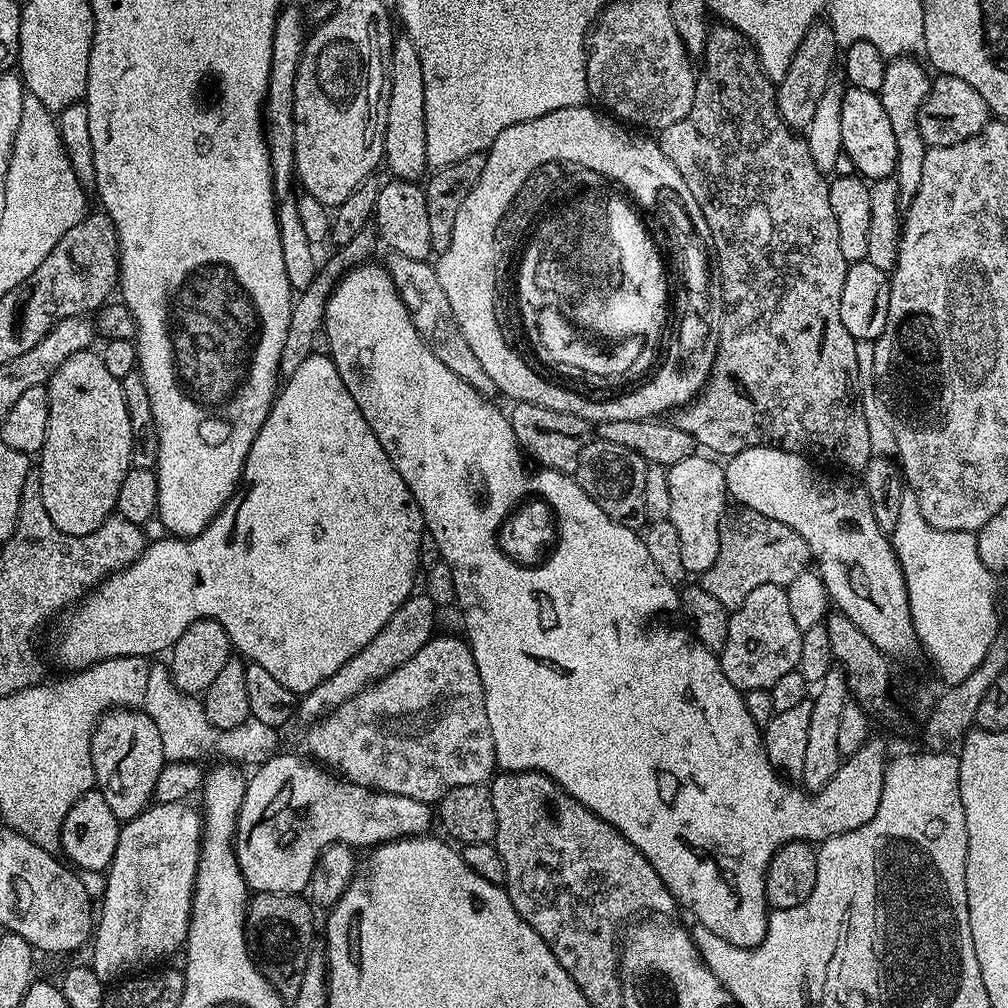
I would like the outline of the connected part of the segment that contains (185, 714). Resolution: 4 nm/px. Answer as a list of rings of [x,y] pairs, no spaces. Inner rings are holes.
[[[150,663],[150,678],[146,685],[146,698],[142,710],[158,726],[158,735],[162,738],[162,754],[165,761],[182,762],[183,760],[201,759],[200,752],[208,756],[220,756],[226,762],[237,765],[265,764],[270,757],[277,755],[277,729],[266,726],[266,722],[258,722],[258,718],[249,716],[242,726],[233,728],[215,728],[206,718],[203,699],[180,691],[172,678],[172,669],[167,663]]]

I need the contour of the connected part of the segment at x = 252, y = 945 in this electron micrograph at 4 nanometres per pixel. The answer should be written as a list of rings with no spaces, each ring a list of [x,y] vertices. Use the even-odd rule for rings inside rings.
[[[257,892],[249,899],[248,911],[244,914],[248,951],[259,966],[260,973],[285,1002],[298,998],[302,974],[306,974],[306,958],[310,958],[314,943],[312,935],[318,932],[318,928],[312,925],[312,912],[313,905],[303,895]]]

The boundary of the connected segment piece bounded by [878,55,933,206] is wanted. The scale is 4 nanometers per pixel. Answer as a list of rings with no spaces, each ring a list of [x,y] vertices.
[[[911,55],[891,57],[886,66],[882,90],[878,93],[882,110],[886,110],[886,115],[890,118],[894,142],[898,145],[895,178],[900,191],[900,203],[904,206],[912,203],[912,196],[918,194],[918,186],[922,182],[922,162],[926,162],[929,147],[918,131],[918,110],[922,110],[922,102],[926,102],[926,94],[930,94],[933,82],[933,77],[928,76],[929,69],[912,59],[916,58]]]

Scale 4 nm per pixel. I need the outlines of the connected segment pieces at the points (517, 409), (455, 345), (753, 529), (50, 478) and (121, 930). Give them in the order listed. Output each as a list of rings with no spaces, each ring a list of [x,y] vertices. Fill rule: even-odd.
[[[516,402],[511,407],[512,429],[521,449],[529,457],[532,455],[540,468],[574,474],[578,470],[578,458],[590,439],[589,421],[570,412],[550,410],[546,406],[538,406],[530,402]]]
[[[392,252],[389,257],[389,260],[386,260],[386,267],[390,278],[414,322],[418,334],[424,339],[426,346],[434,354],[434,358],[438,358],[438,362],[443,362],[450,370],[454,370],[454,374],[458,374],[458,378],[462,378],[464,382],[474,386],[474,390],[478,390],[478,394],[489,398],[495,397],[497,390],[494,386],[494,378],[490,378],[490,374],[486,374],[486,370],[482,370],[482,362],[478,362],[474,350],[470,350],[470,346],[466,346],[466,338],[462,338],[462,330],[458,330],[458,318],[454,318],[454,310],[450,310],[450,302],[446,298],[446,294],[442,294],[442,282],[438,282],[435,267],[428,260],[406,258],[406,254],[397,252]]]
[[[736,506],[725,511],[720,519],[718,530],[718,558],[714,558],[714,566],[710,570],[699,573],[698,583],[722,602],[722,606],[734,610],[746,602],[747,596],[758,586],[767,584],[788,585],[798,578],[798,574],[806,571],[810,564],[810,553],[802,534],[790,530],[782,522],[774,522],[774,518],[766,518],[766,514],[758,514],[758,510],[750,510]]]
[[[92,350],[75,352],[48,379],[50,422],[46,422],[46,442],[38,453],[38,471],[42,506],[46,506],[50,522],[54,522],[62,534],[88,536],[116,511],[118,490],[122,487],[122,478],[126,478],[128,469],[132,467],[134,447],[130,414],[126,410],[126,398],[122,394],[120,381],[106,371],[102,358]]]
[[[188,802],[153,803],[121,827],[114,858],[106,869],[102,897],[104,905],[101,908],[99,905],[94,935],[90,940],[90,967],[100,980],[112,982],[129,974],[139,973],[152,966],[147,964],[183,949],[184,940],[188,937],[188,923],[192,917],[192,891],[196,885],[200,837],[204,835],[201,813],[197,809],[195,812],[190,805]]]

